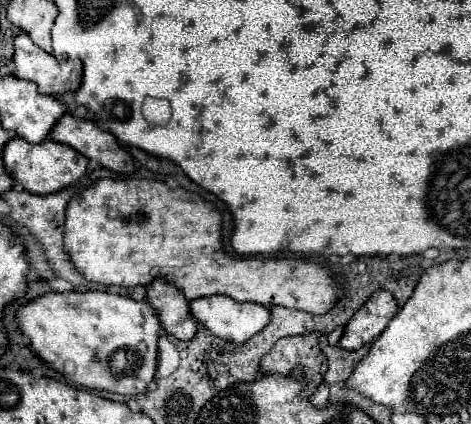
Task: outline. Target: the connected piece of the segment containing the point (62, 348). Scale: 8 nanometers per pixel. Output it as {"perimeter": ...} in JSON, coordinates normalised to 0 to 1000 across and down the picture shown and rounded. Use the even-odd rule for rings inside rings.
{"perimeter":[[[140,686],[140,691],[93,691],[34,733],[34,767],[51,795],[64,800],[72,833],[123,875],[140,899],[178,908],[191,917],[221,917],[259,932],[293,932],[310,922],[331,875],[331,804],[340,785],[340,757],[327,729],[310,710],[285,710],[268,696],[242,696],[229,686]],[[246,828],[268,828],[268,856],[259,880],[234,870],[234,847]]]}

